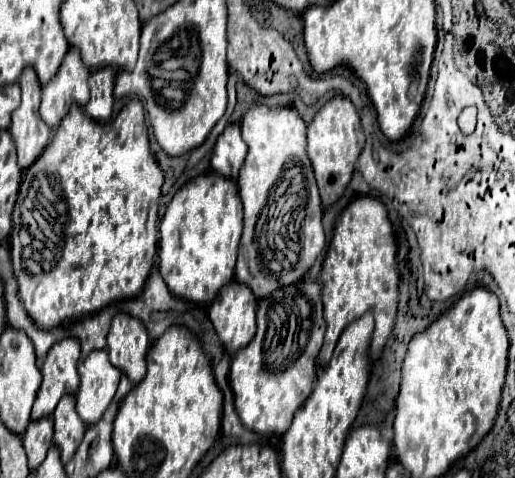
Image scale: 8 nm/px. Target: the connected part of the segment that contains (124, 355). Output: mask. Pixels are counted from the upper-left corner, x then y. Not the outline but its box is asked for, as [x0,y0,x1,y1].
[107,314,149,384]

